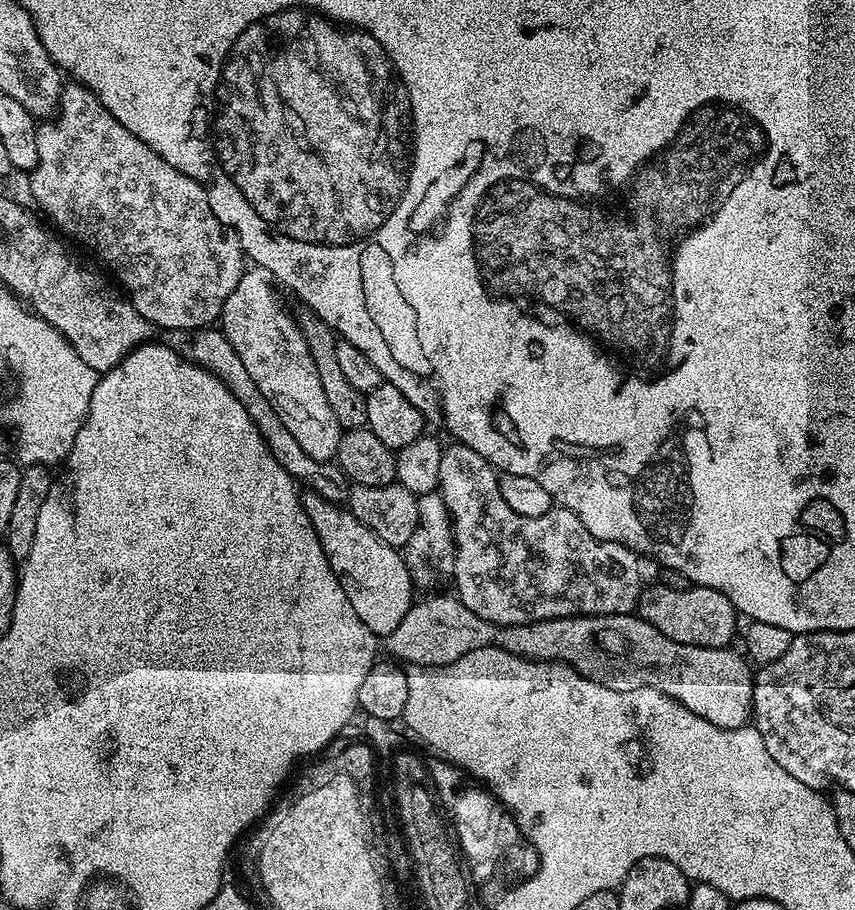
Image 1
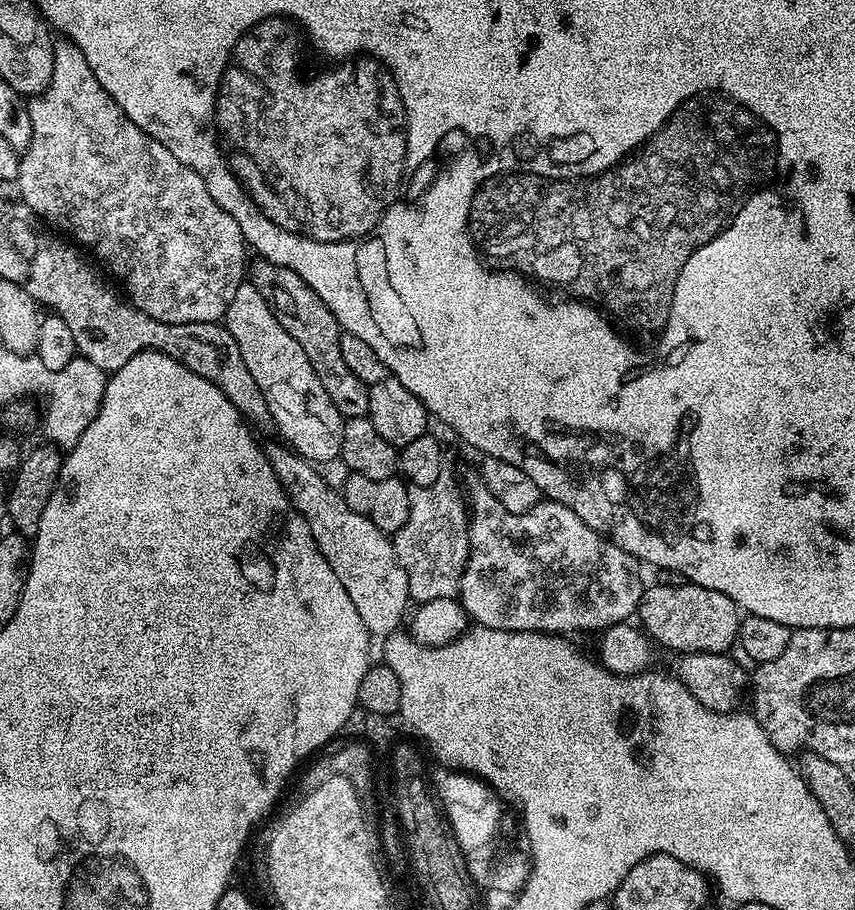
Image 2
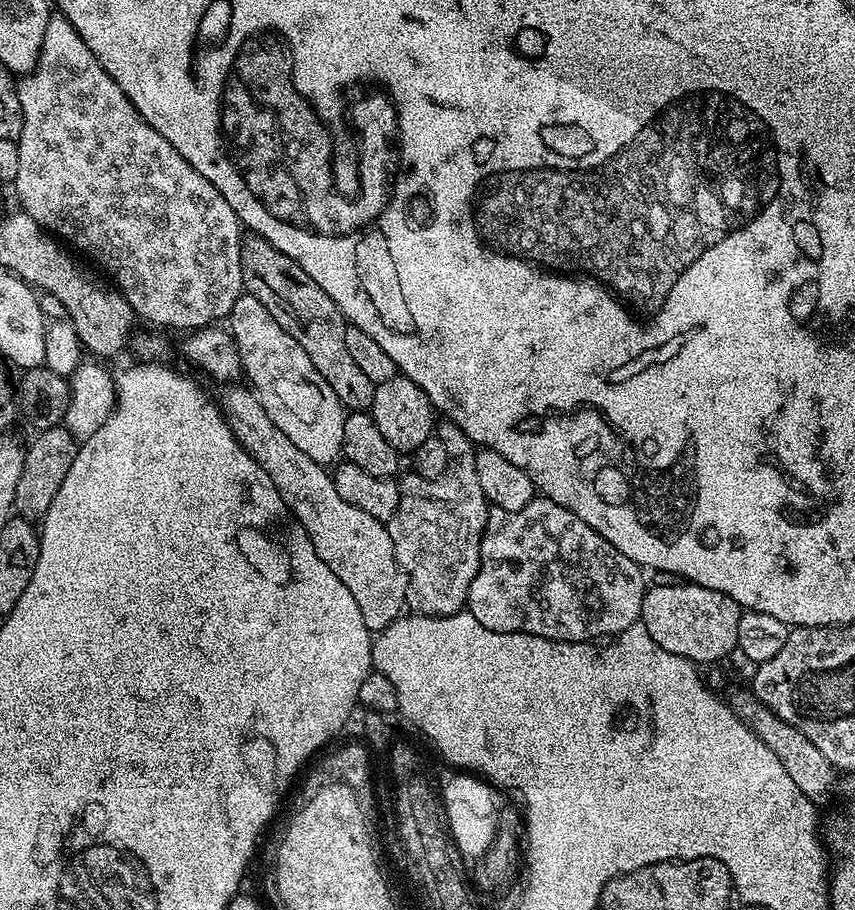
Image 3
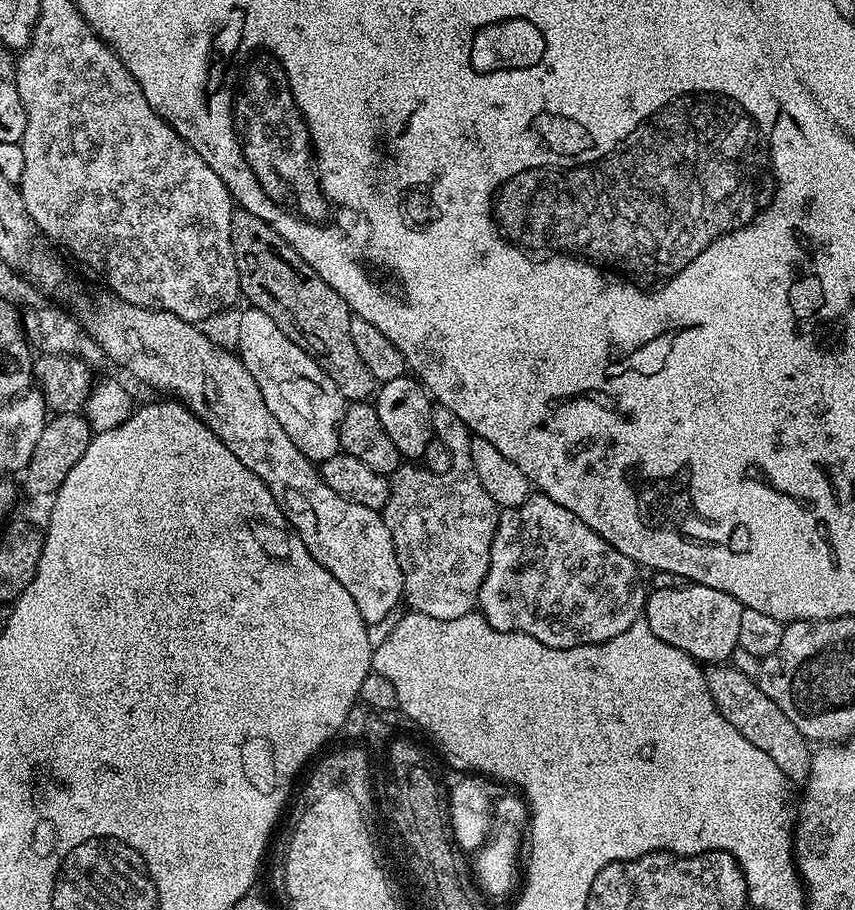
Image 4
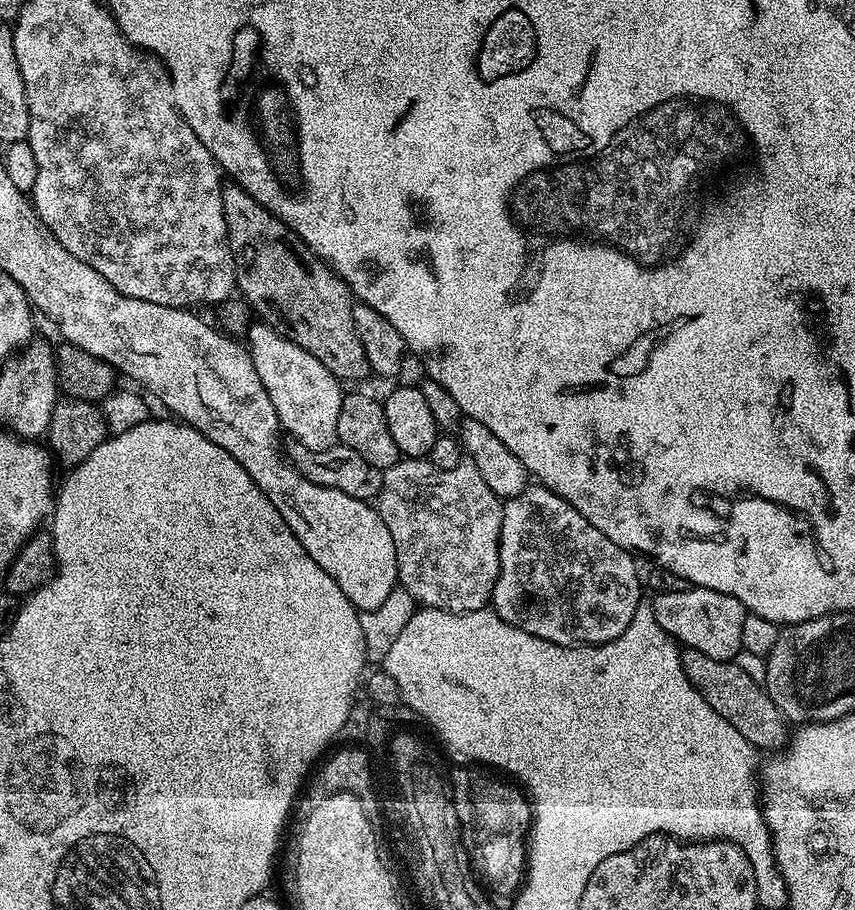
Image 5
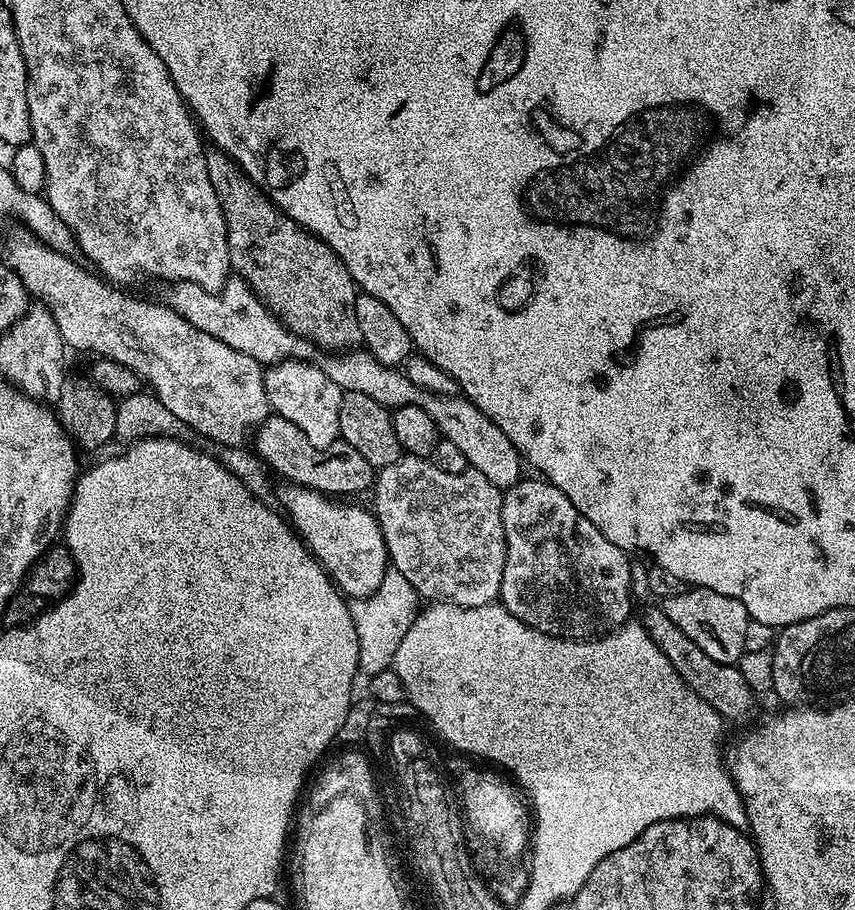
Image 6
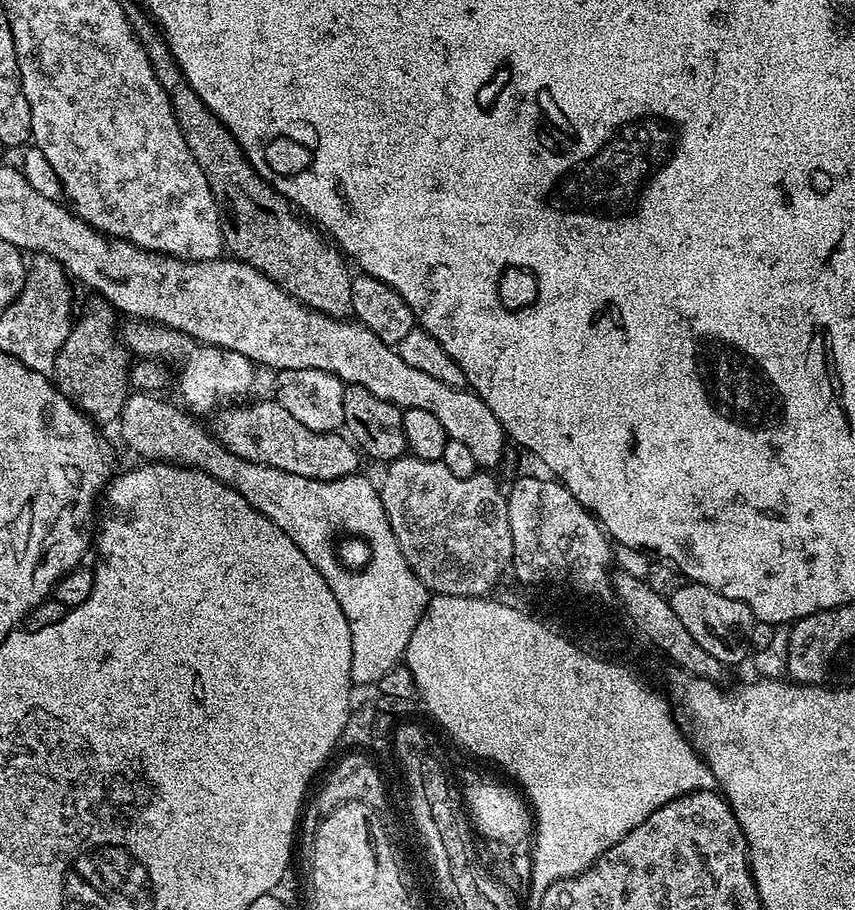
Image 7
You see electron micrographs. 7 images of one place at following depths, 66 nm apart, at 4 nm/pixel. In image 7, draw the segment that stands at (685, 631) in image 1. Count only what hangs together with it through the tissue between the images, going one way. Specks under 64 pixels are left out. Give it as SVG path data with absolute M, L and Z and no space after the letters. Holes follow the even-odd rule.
M691 582L681 583L679 590L672 593L670 599L674 614L678 614L678 619L682 626L686 626L690 638L694 638L694 642L698 642L698 646L702 646L706 654L714 654L714 658L718 658L718 662L726 666L740 664L744 659L744 662L749 659L753 651L750 634L754 634L757 621L750 606L734 598L726 598L726 594L718 594L718 590L710 586Z

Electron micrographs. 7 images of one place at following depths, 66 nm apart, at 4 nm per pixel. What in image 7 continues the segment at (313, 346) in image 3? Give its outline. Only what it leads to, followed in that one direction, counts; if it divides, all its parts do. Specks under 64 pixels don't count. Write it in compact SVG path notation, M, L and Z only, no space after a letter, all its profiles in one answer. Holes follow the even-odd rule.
M139 6L129 7L127 14L133 32L150 58L154 74L172 98L172 109L178 118L186 144L190 146L190 152L194 154L198 166L202 166L206 182L210 182L216 205L226 221L225 249L235 259L266 274L301 304L317 308L327 316L351 317L354 276L353 273L348 273L349 265L339 247L329 243L311 223L303 219L296 220L297 213L288 199L274 191L271 184L258 174L258 170L254 170L234 134L230 134L230 130L189 86L184 71L173 59L172 51L164 41L164 34L152 17Z

